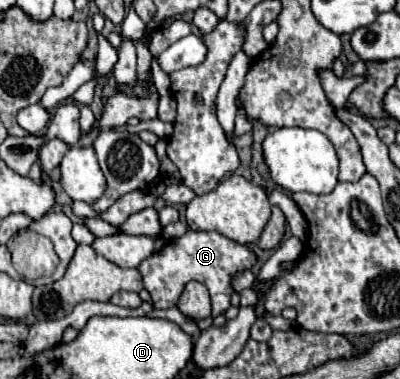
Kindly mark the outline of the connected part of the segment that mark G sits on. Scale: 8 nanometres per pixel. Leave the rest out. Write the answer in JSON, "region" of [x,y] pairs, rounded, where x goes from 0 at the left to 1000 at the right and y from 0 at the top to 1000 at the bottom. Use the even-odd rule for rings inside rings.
{"region":[[[465,609],[455,625],[430,631],[415,641],[410,662],[380,668],[370,683],[360,683],[345,704],[360,736],[365,768],[380,778],[390,815],[425,815],[445,799],[445,784],[470,741],[500,741],[520,757],[530,784],[530,831],[550,831],[575,810],[575,778],[580,778],[580,715],[590,704],[630,704],[640,689],[640,673],[615,657],[600,641],[585,641],[565,631],[560,620],[530,609]]]}

